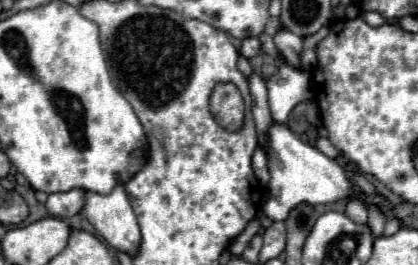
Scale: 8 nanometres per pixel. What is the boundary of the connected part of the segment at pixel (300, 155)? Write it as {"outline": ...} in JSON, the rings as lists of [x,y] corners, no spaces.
{"outline":[[[272,124],[270,128],[268,166],[270,166],[268,188],[272,196],[266,204],[262,204],[262,212],[274,222],[286,220],[290,210],[298,204],[328,204],[348,196],[350,182],[346,180],[344,168],[336,160],[324,156],[314,146],[300,142],[286,124]]]}

